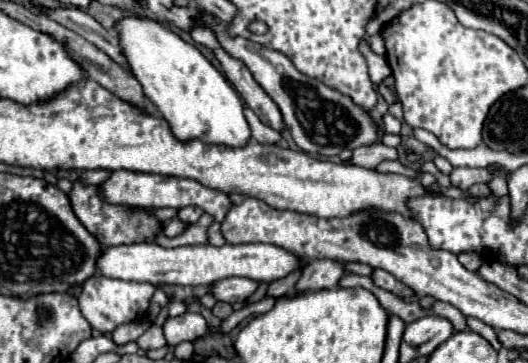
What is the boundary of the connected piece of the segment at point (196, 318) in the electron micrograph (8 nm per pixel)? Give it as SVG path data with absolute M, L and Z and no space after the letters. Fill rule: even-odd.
M185 312L177 318L167 318L163 324L163 334L169 346L177 346L183 340L197 340L207 332L207 322L201 314Z

